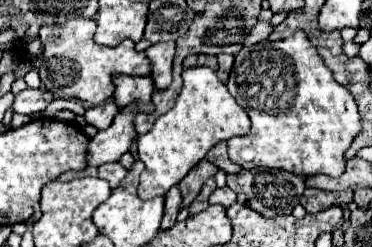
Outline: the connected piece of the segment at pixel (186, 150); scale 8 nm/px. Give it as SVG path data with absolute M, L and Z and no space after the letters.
M200 66L200 68L188 68L182 72L182 92L174 104L174 108L170 112L166 112L164 116L160 116L154 122L154 128L138 138L138 156L144 162L144 172L140 174L140 186L138 186L138 196L142 200L148 198L156 198L156 196L164 196L172 186L176 186L200 160L206 158L208 150L212 146L216 146L222 140L230 140L232 136L246 136L250 132L250 118L248 114L236 104L236 100L232 98L232 94L228 92L226 84L222 84L216 76L214 70L210 70L208 66Z

